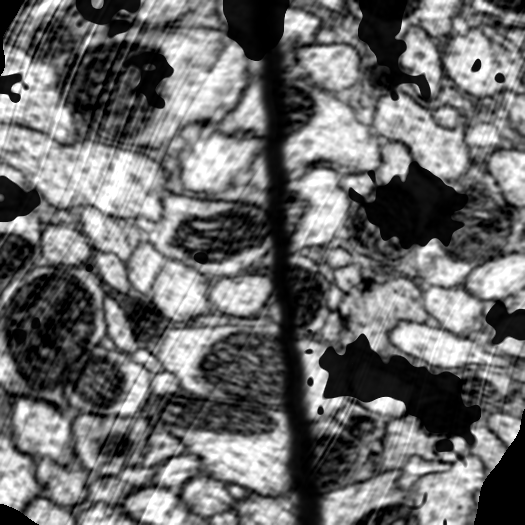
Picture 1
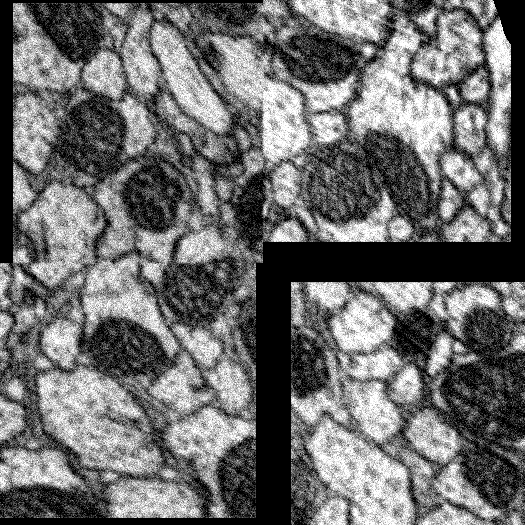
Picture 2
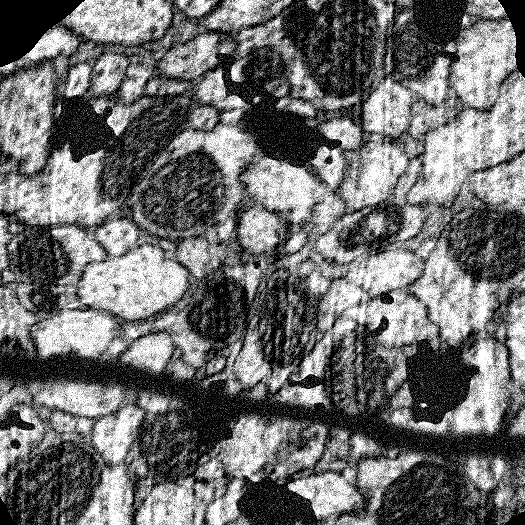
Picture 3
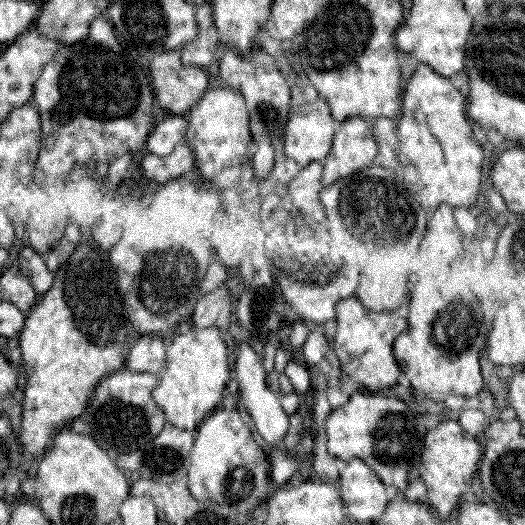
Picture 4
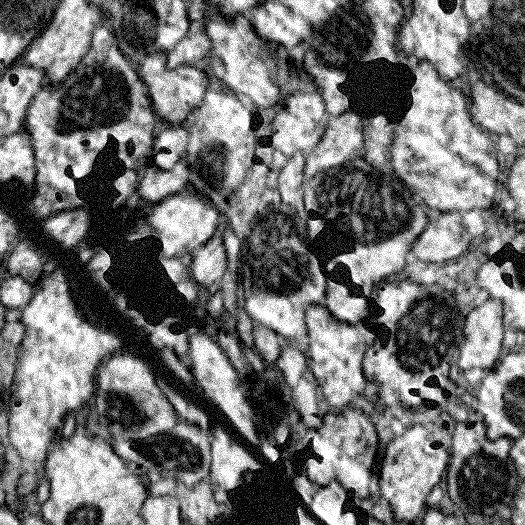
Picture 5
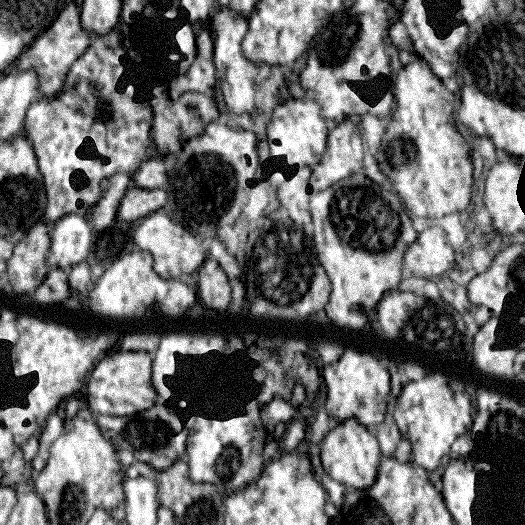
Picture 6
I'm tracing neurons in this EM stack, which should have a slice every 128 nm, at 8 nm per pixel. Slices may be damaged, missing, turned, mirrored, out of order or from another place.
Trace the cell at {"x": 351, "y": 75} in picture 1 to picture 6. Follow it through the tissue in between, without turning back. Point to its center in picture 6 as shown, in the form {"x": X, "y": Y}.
{"x": 431, "y": 255}

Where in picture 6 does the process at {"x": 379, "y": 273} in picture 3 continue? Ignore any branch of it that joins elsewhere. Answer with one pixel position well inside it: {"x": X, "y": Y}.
{"x": 298, "y": 136}

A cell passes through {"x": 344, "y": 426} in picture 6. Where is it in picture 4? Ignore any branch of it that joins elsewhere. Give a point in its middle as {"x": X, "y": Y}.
{"x": 363, "y": 494}

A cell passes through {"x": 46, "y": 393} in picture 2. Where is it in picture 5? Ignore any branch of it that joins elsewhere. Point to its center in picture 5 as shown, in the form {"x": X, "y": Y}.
{"x": 449, "y": 160}

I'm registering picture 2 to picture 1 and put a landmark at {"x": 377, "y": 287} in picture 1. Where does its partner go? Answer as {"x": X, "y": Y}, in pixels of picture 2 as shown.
{"x": 193, "y": 148}

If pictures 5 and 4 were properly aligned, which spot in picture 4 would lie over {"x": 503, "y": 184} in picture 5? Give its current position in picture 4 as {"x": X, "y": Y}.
{"x": 481, "y": 170}

